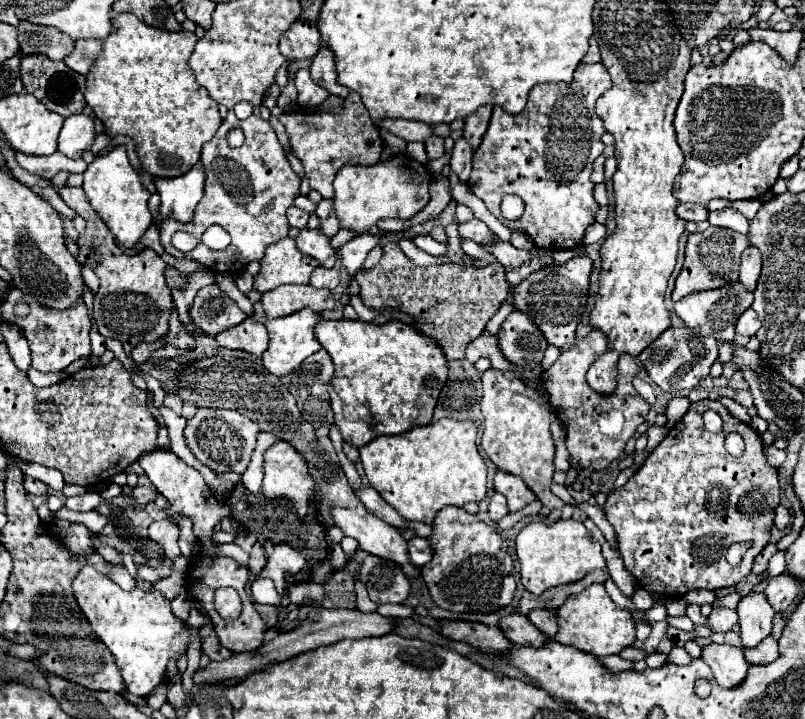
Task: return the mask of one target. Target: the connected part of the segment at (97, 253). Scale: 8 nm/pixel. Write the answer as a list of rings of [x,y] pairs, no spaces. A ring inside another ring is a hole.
[[[91,212],[85,222],[87,232],[79,234],[79,252],[101,280],[99,292],[93,298],[93,316],[97,320],[99,332],[105,338],[119,340],[127,354],[139,342],[159,340],[169,330],[169,318],[173,312],[171,290],[165,282],[165,260],[151,248],[145,248],[135,256],[123,254],[109,228],[95,212]]]

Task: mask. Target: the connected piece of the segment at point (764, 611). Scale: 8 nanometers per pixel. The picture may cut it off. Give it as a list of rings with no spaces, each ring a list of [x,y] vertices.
[[[751,592],[739,600],[737,606],[739,614],[739,628],[741,628],[741,642],[745,648],[759,644],[765,636],[771,634],[771,622],[775,610],[767,602],[763,592]]]

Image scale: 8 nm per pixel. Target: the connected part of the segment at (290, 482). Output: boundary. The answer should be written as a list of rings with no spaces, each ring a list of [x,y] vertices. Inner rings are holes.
[[[275,442],[263,454],[265,478],[263,496],[267,498],[289,498],[299,514],[307,510],[307,502],[313,494],[313,480],[307,474],[307,464],[287,442]]]

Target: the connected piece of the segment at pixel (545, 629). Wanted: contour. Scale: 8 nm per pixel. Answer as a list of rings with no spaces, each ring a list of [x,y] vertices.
[[[531,610],[527,614],[529,622],[535,624],[535,628],[539,628],[545,636],[553,638],[557,632],[557,620],[555,620],[555,610]]]

